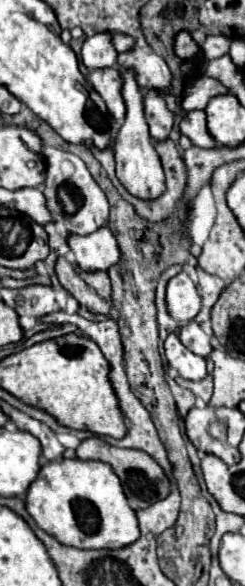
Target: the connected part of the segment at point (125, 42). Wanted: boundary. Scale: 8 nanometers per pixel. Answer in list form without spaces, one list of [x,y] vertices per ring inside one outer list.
[[[122,33],[112,35],[112,41],[114,41],[114,49],[116,49],[118,53],[122,53],[122,51],[126,51],[126,49],[132,49],[132,45],[134,45],[134,39],[128,37],[128,35],[122,35]]]

